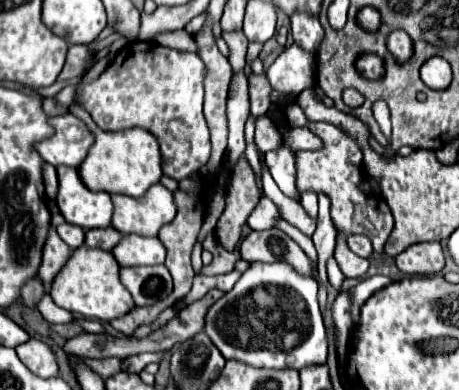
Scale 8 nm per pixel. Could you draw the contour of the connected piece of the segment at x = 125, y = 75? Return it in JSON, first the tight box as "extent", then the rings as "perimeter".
{"extent":[74,40,210,182],"perimeter":[[[134,40],[116,54],[116,58],[102,70],[102,74],[96,80],[92,80],[90,84],[76,84],[74,102],[82,104],[82,108],[92,116],[92,120],[102,130],[144,128],[150,134],[154,134],[160,144],[164,174],[180,182],[194,174],[198,168],[202,168],[210,158],[210,132],[202,114],[202,80],[204,64],[194,52],[178,52],[154,42]]]}

